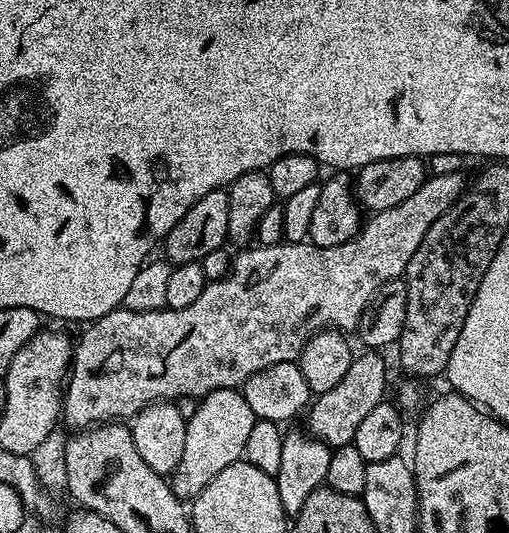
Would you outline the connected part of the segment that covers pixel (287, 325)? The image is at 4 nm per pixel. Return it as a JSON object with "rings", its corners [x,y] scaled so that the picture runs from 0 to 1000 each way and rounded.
{"rings":[[[861,325],[839,330],[837,341],[825,349],[794,381],[778,381],[778,388],[762,388],[762,396],[747,396],[733,402],[705,428],[703,437],[684,456],[668,456],[668,463],[621,463],[607,456],[574,452],[550,460],[507,460],[505,463],[483,463],[473,469],[475,475],[458,484],[452,492],[448,516],[430,527],[415,527],[393,546],[393,553],[375,568],[373,574],[360,580],[310,580],[310,582],[259,582],[234,576],[222,580],[218,587],[204,587],[193,602],[179,602],[167,612],[161,634],[151,634],[145,666],[138,674],[138,696],[126,717],[126,797],[138,803],[138,809],[159,809],[179,801],[191,801],[202,794],[232,794],[242,786],[259,786],[283,764],[303,758],[306,752],[346,752],[356,743],[377,743],[387,749],[409,743],[417,734],[426,730],[468,730],[483,720],[483,715],[495,704],[534,689],[542,681],[566,681],[568,677],[583,679],[599,651],[601,642],[609,638],[619,625],[633,619],[666,619],[688,621],[701,619],[707,598],[723,576],[727,563],[754,538],[754,531],[780,527],[796,514],[802,493],[809,478],[817,478],[817,463],[833,456],[833,441],[841,441],[841,426],[872,403],[908,371],[908,364],[917,360],[919,332],[908,325]]]}

